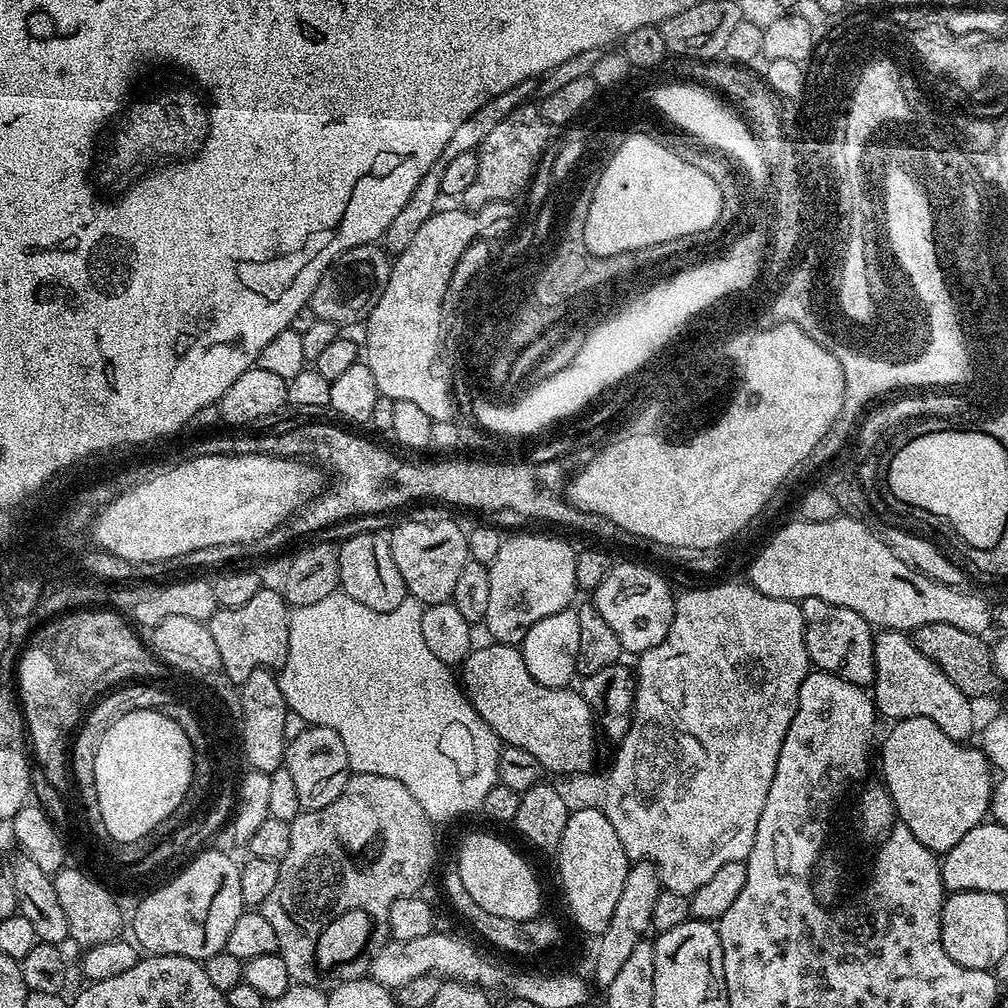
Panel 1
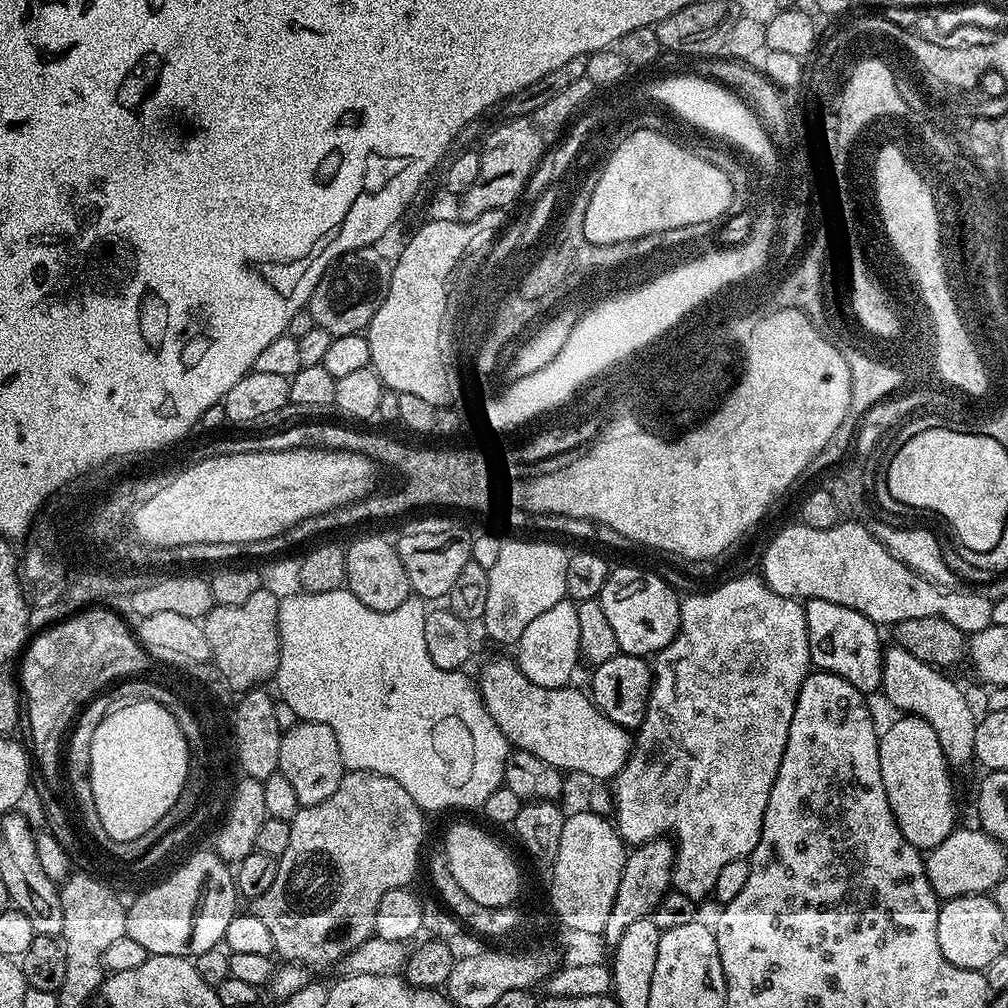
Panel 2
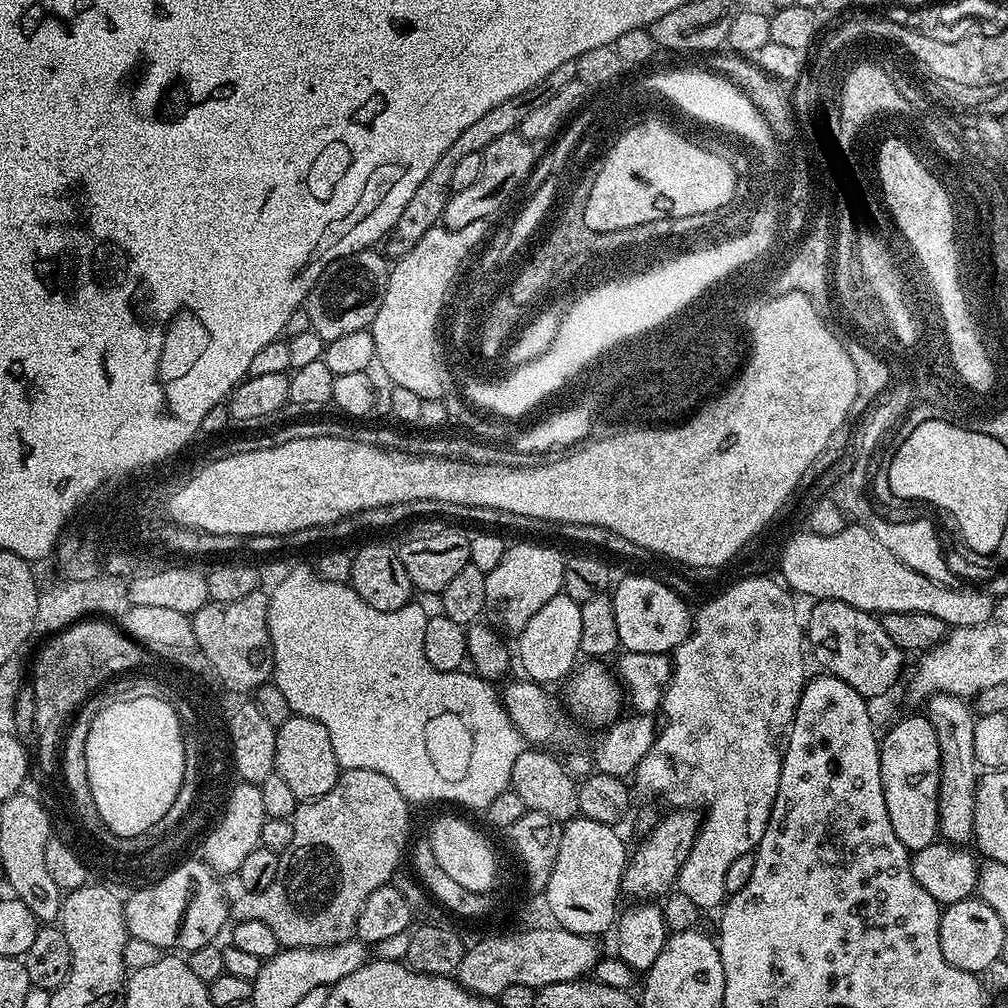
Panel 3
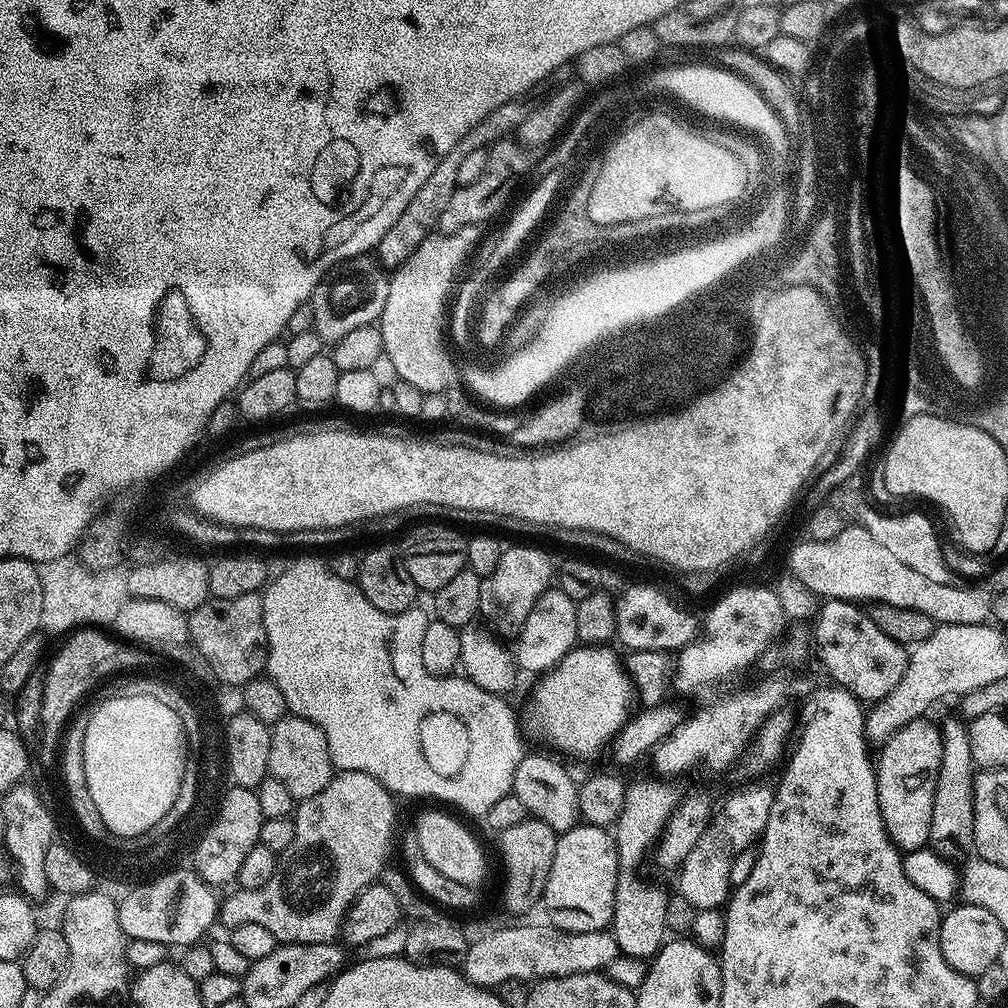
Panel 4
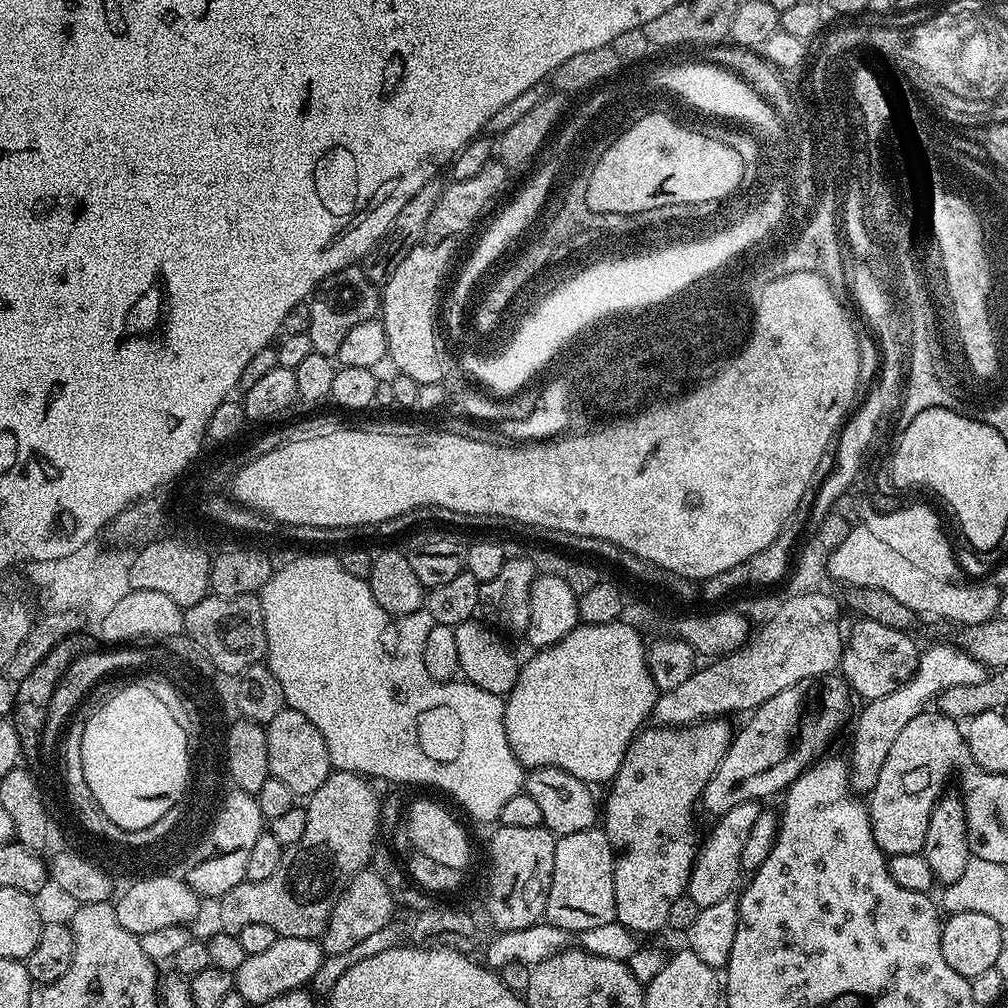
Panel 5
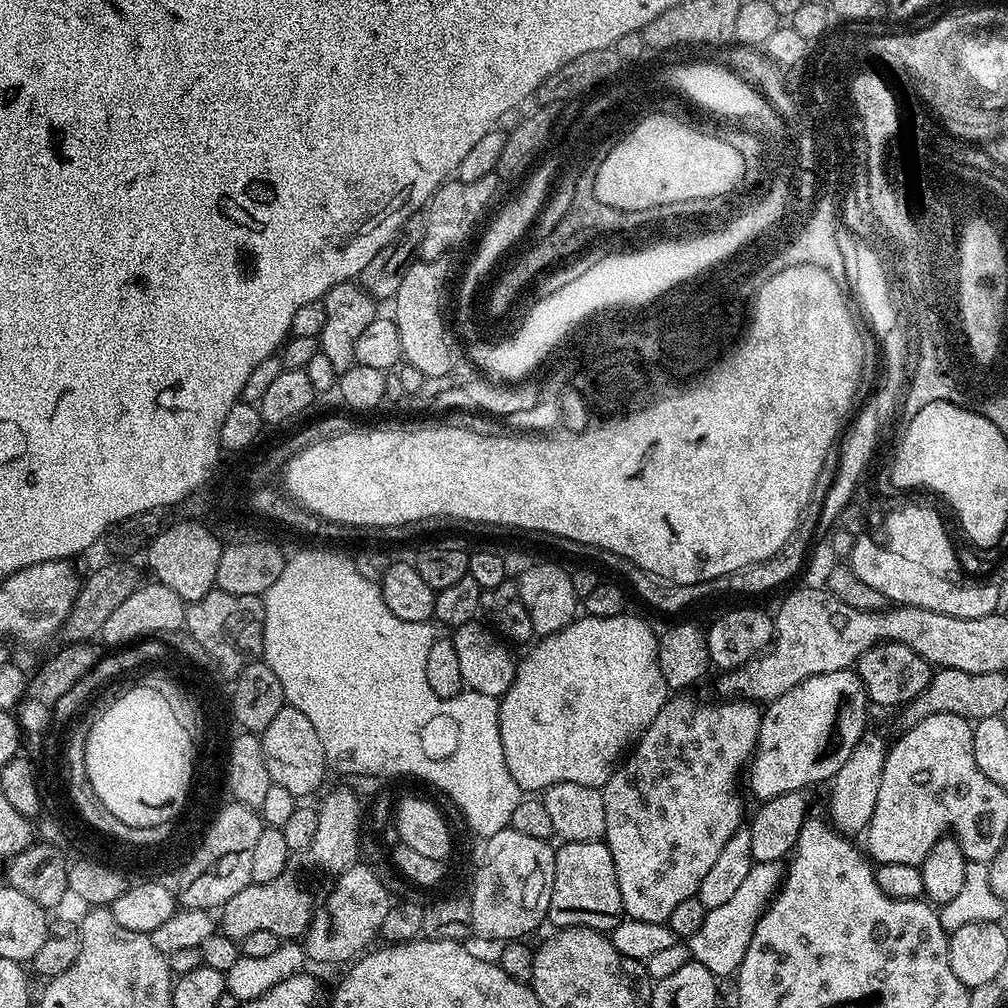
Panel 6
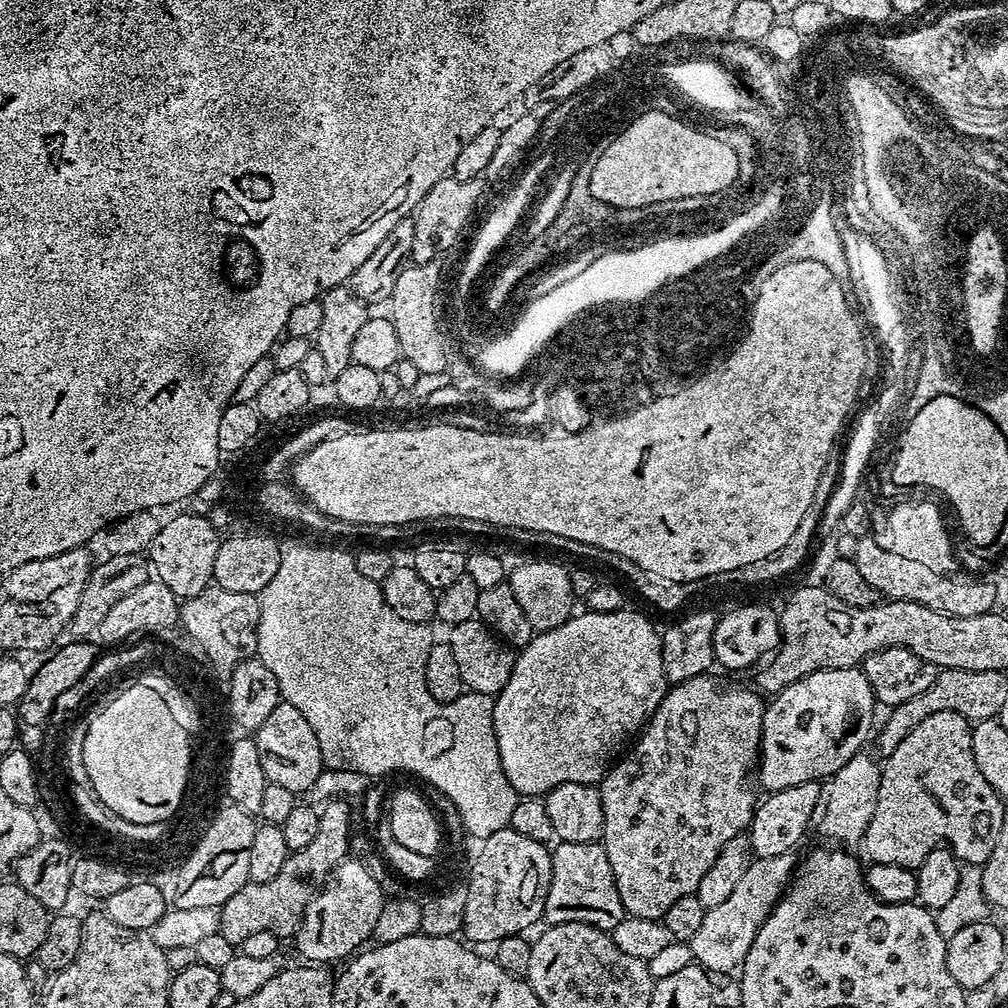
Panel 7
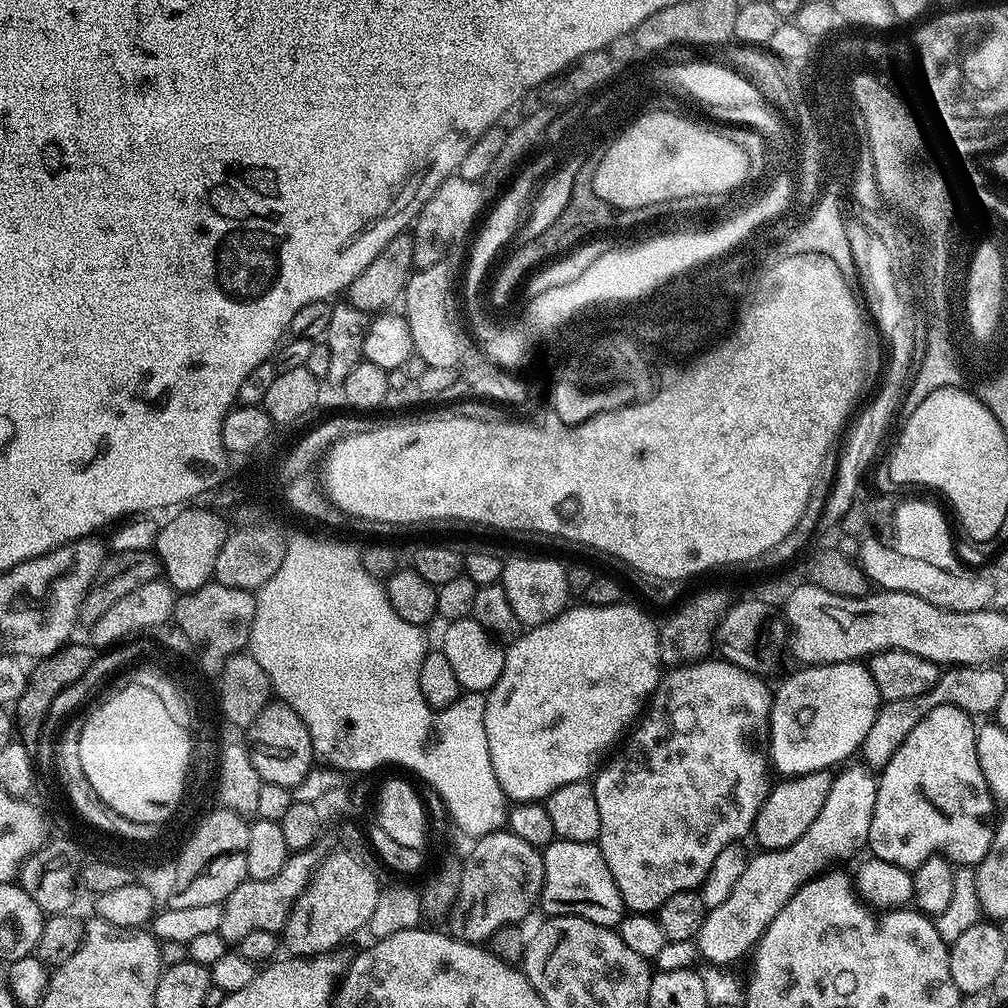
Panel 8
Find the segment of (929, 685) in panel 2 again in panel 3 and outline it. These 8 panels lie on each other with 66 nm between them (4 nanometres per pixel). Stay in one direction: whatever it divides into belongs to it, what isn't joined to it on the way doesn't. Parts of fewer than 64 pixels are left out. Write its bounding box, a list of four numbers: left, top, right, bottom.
[926,694,982,846]

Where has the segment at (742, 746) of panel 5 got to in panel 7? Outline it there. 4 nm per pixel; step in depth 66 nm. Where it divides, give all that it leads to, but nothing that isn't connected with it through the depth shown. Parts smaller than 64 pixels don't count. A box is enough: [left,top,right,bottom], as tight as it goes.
[758,667,877,794]

